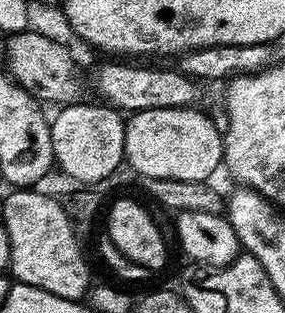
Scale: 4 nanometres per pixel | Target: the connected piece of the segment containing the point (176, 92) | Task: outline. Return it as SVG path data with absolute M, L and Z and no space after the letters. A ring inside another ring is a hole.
M106 59L94 71L94 87L103 95L105 102L119 113L133 113L144 109L176 109L194 107L202 91L189 75L170 67L136 67L135 62Z

